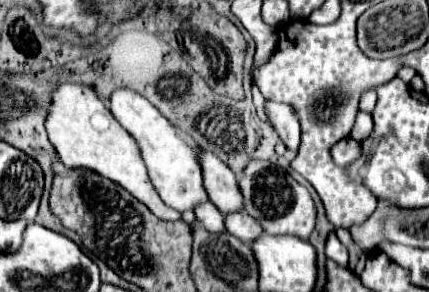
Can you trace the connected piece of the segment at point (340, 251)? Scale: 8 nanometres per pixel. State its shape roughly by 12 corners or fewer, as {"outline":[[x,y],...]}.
{"outline":[[334,231],[326,239],[326,257],[348,267],[348,249]]}

